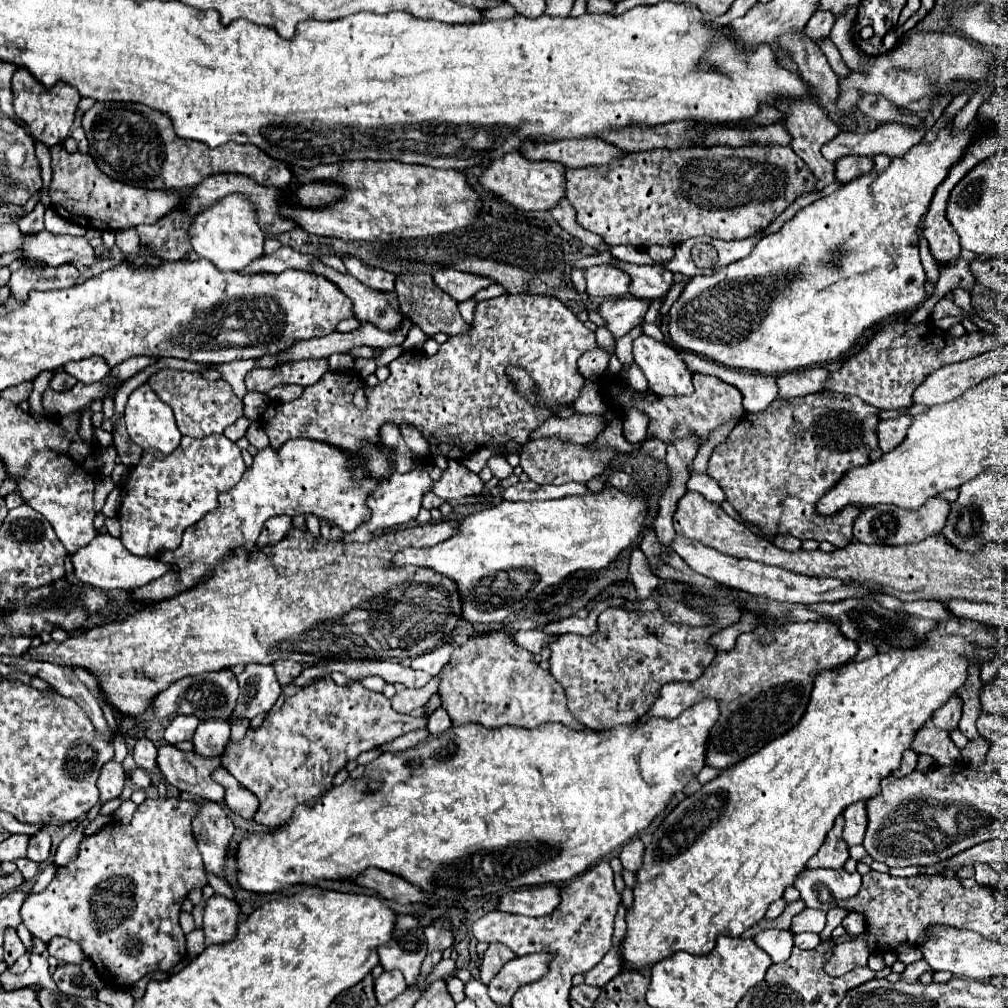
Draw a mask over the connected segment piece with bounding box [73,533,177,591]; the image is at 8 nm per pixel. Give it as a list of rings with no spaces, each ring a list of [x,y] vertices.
[[[99,533],[87,547],[81,547],[77,553],[73,553],[73,567],[75,575],[79,581],[95,585],[99,589],[111,591],[111,589],[125,589],[125,591],[135,591],[149,581],[163,577],[169,571],[177,571],[171,563],[163,563],[153,557],[137,557],[127,551],[127,547],[121,543],[121,539],[109,535],[109,533]]]

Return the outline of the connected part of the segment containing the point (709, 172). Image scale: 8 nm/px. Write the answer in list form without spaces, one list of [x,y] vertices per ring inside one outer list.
[[[687,147],[653,149],[647,153],[627,153],[621,163],[567,169],[567,199],[577,211],[581,227],[601,235],[609,245],[633,245],[649,249],[651,245],[677,245],[691,237],[709,235],[723,241],[745,239],[757,229],[767,227],[781,215],[795,197],[817,187],[817,177],[791,151],[791,147]]]

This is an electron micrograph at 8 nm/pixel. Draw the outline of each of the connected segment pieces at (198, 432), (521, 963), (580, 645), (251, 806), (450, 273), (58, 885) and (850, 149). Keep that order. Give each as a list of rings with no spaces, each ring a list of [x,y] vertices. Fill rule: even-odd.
[[[161,369],[159,373],[151,375],[147,383],[173,409],[175,419],[177,419],[177,427],[183,435],[207,437],[211,433],[223,433],[225,427],[233,425],[243,415],[241,399],[233,393],[231,385],[223,379],[207,381],[199,373]]]
[[[537,953],[507,961],[489,983],[489,997],[499,1005],[509,1005],[517,987],[533,983],[541,979],[541,975],[545,975],[545,971],[549,969],[549,959],[553,959],[553,955]]]
[[[731,603],[729,607],[713,607],[713,615],[717,615],[717,623],[713,623],[713,627],[685,627],[685,623],[669,623],[665,615],[661,615],[661,611],[649,613],[615,607],[599,615],[597,631],[593,635],[559,635],[551,643],[549,671],[565,689],[567,709],[585,727],[615,727],[621,723],[633,723],[635,719],[641,719],[657,701],[657,695],[663,685],[673,681],[695,681],[703,675],[705,667],[717,655],[717,649],[709,643],[709,639],[721,629],[739,623],[743,609]]]
[[[217,769],[213,773],[213,779],[225,787],[225,803],[243,819],[253,819],[257,811],[257,795],[241,787],[241,783],[237,783],[237,779],[225,769]]]
[[[443,269],[433,273],[433,281],[455,301],[465,301],[473,297],[477,291],[493,285],[493,279],[485,279],[485,275],[465,275],[463,271],[453,271],[453,269]]]
[[[169,797],[165,801],[145,799],[137,807],[129,825],[113,821],[95,835],[85,837],[77,859],[61,867],[45,891],[33,893],[25,899],[21,917],[27,929],[43,941],[63,935],[79,943],[85,955],[95,963],[99,977],[109,987],[131,987],[147,973],[173,969],[187,955],[185,935],[177,921],[181,901],[185,901],[191,889],[207,885],[203,859],[193,835],[193,819],[197,817],[197,811],[201,811],[201,803],[181,797]],[[163,919],[171,919],[171,933],[159,931]]]
[[[885,123],[867,133],[847,133],[841,131],[835,139],[825,143],[821,149],[827,161],[837,161],[845,155],[887,155],[887,157],[901,157],[913,145],[917,145],[925,135],[923,127],[911,127],[903,123]]]

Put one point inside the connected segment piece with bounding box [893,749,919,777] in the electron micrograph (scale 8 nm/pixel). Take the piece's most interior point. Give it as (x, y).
(909, 762)

